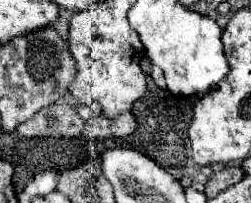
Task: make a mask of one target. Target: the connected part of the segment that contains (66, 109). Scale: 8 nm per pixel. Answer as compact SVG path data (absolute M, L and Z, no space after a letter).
M56 102L38 110L30 120L16 128L24 138L76 138L84 132L84 120L74 104Z

